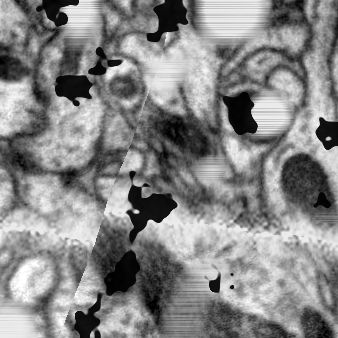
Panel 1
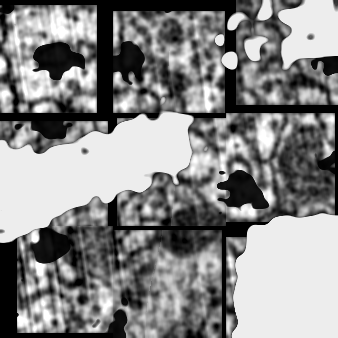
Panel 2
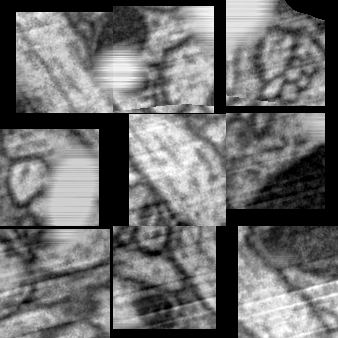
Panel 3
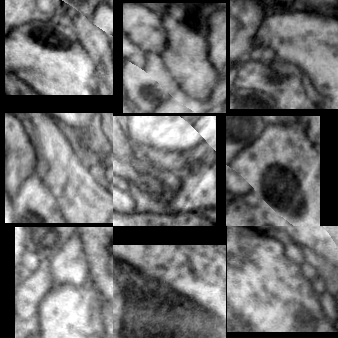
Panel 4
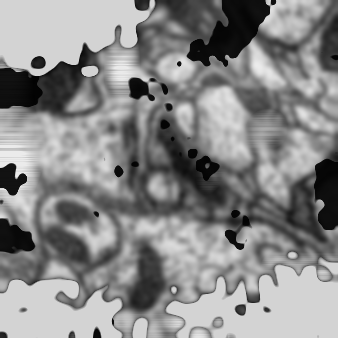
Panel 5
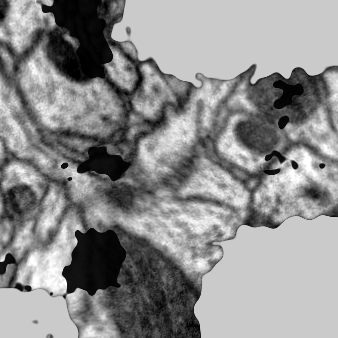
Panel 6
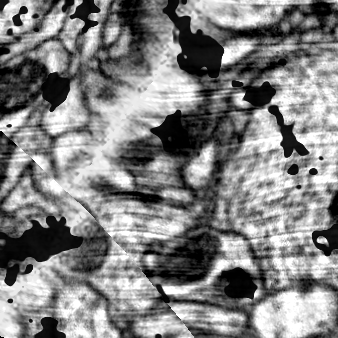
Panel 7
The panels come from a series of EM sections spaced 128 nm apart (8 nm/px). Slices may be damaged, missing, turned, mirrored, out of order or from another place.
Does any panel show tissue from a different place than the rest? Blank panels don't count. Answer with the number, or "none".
2

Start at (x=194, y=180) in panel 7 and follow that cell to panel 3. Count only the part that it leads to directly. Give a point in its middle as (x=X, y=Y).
(x=153, y=232)

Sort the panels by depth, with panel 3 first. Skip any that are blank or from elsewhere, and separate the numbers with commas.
3, 6, 4, 1, 5, 7

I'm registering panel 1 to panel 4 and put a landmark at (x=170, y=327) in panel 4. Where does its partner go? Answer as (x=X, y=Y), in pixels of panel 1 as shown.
(x=166, y=285)

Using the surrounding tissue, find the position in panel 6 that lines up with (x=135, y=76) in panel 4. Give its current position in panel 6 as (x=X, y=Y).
(x=118, y=63)

